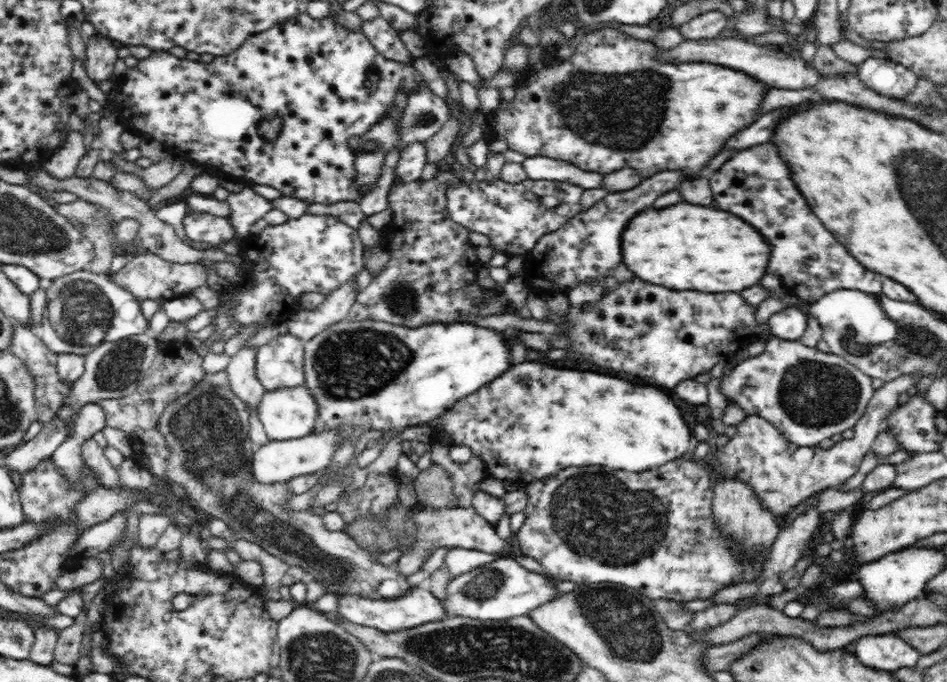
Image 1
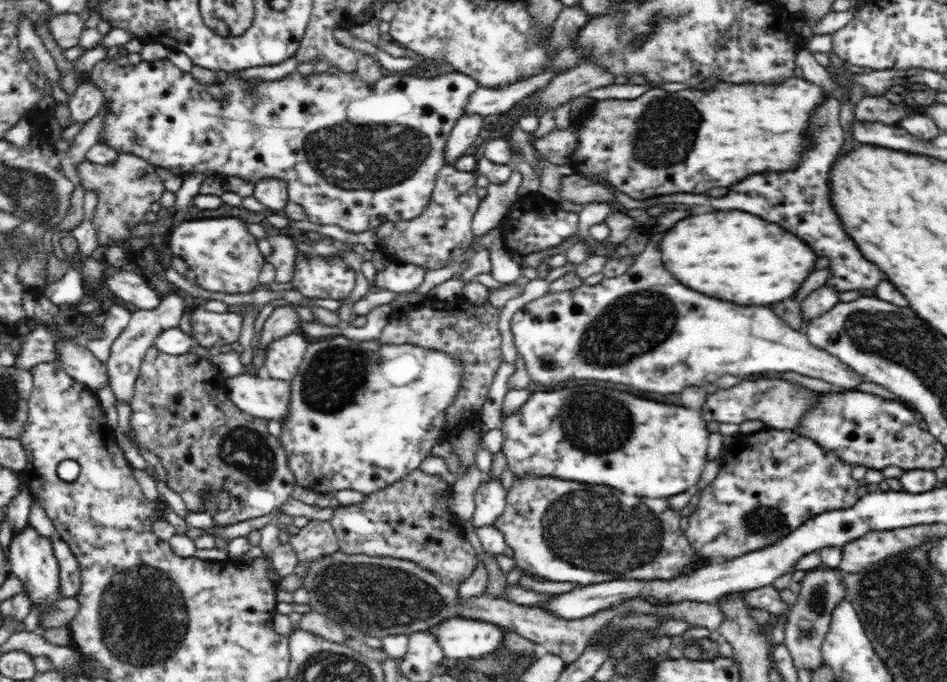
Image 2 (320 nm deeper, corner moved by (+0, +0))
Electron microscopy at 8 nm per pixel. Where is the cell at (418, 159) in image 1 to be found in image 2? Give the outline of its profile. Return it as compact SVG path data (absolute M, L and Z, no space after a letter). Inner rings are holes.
M481 114L460 116L450 132L450 138L444 148L446 164L466 153L470 146L479 141L480 130L484 128L484 117Z

